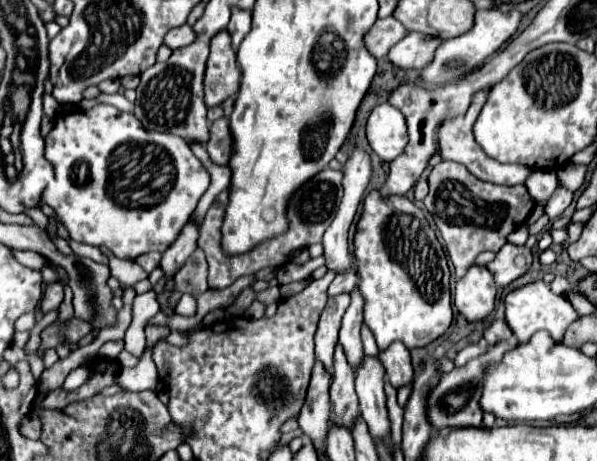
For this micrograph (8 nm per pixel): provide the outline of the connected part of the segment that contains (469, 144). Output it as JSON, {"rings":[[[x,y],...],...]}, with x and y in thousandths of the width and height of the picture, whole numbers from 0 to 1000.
{"rings":[[[804,195],[794,204],[794,217],[787,221],[784,239],[774,247],[774,252],[760,252],[760,256],[747,256],[734,282],[734,338],[740,347],[757,347],[757,351],[767,351],[767,356],[777,356],[794,382],[807,386],[807,390],[817,390],[817,395],[827,395],[827,399],[878,399],[881,386],[891,377],[891,369],[884,360],[874,360],[874,356],[841,356],[841,351],[831,351],[827,343],[821,343],[814,330],[804,325],[801,308],[794,304],[794,291],[791,291],[791,273],[814,221],[814,208],[817,200],[814,195]]]}

